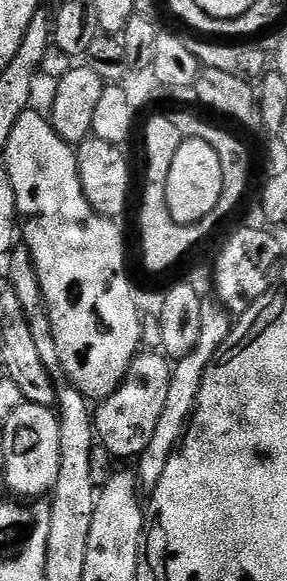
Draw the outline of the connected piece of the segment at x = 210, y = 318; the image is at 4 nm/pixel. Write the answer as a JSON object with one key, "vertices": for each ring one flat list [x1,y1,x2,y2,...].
{"vertices":[[206,302,200,314,200,338,196,338,196,346,184,358,173,361,168,382,168,402,164,402,164,410,160,413,160,422,156,422,156,431,152,433,152,442,137,457,136,484,143,493,156,490,160,478,164,478,164,466,168,466,170,457,174,455,188,427,188,421,198,401,198,391,204,378,204,370,214,361,216,350,228,338,232,327,231,313,217,302]]}

